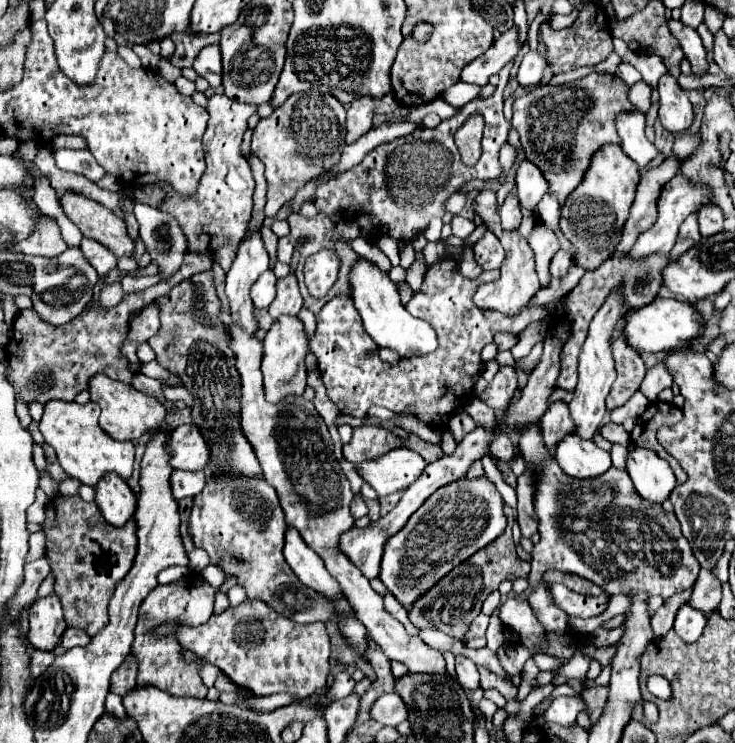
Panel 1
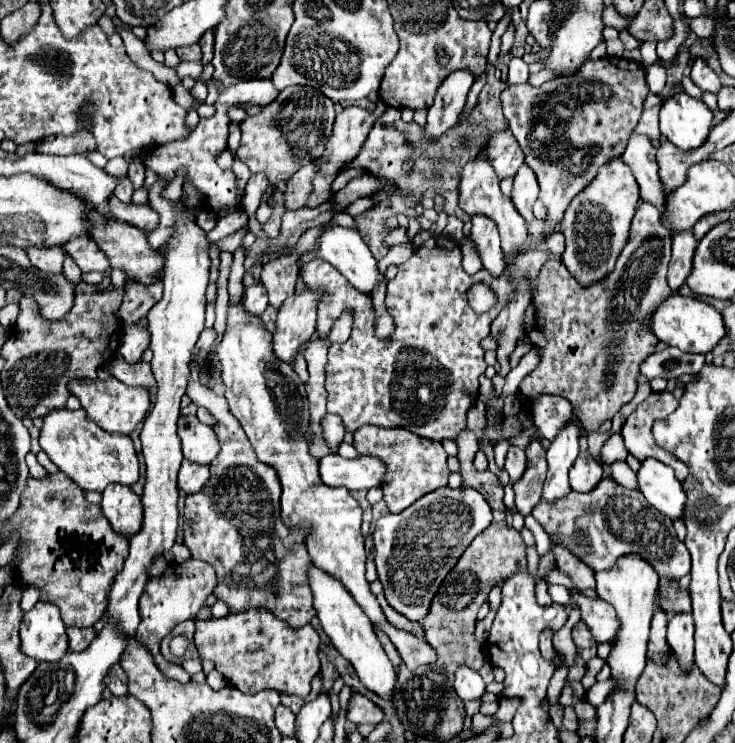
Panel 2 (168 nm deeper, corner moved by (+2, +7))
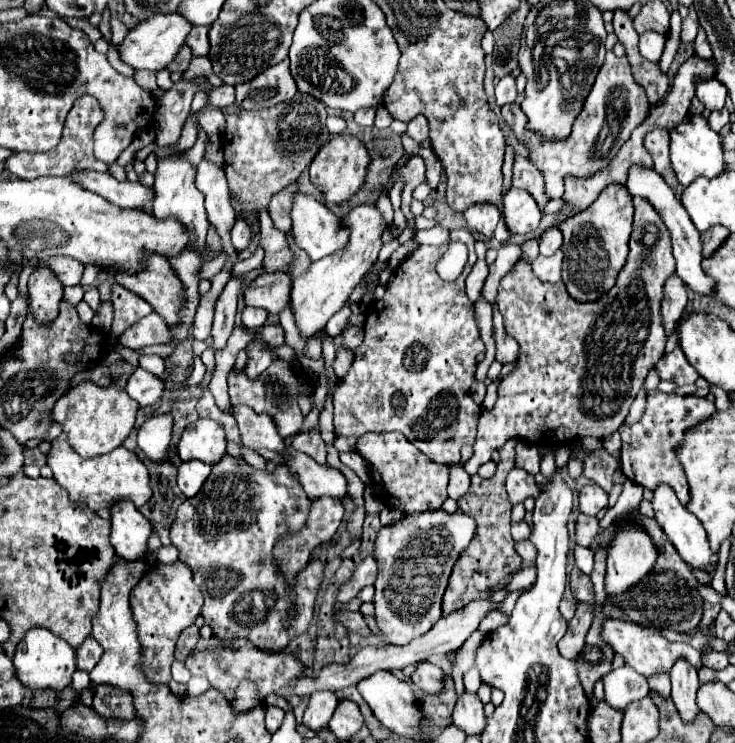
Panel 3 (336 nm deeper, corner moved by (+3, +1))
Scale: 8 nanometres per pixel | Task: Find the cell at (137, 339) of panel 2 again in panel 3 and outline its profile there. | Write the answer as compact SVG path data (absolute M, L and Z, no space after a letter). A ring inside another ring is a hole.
M136 366L134 374L126 382L126 392L140 406L150 406L162 396L164 386L158 382L158 378L154 374L144 370L142 366Z

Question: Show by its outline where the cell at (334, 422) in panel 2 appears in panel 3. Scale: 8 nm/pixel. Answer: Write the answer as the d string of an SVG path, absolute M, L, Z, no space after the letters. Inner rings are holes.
M314 337L309 338L306 341L304 355L314 360L320 359L322 356L322 343L316 340Z

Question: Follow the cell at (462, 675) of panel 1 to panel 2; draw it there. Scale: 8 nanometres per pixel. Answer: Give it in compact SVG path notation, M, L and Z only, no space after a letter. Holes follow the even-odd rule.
M463 666L457 670L455 674L455 680L453 680L453 688L457 692L457 696L463 700L463 702L469 702L469 700L481 700L481 696L485 694L485 682L483 678L479 676L479 672Z

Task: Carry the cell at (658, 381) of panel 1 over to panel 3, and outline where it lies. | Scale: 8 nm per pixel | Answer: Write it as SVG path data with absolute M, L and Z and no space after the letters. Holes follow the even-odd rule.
M674 348L674 352L662 356L662 360L656 364L660 380L674 382L676 386L694 384L698 378L696 368L686 360L686 356L680 352L680 348Z

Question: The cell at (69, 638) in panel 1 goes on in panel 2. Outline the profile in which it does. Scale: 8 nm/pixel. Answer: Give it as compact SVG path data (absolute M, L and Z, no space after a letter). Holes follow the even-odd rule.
M67 628L67 636L69 636L69 646L73 652L81 652L85 648L89 648L89 644L95 638L95 630L93 628L85 628L85 630L77 630L77 628Z

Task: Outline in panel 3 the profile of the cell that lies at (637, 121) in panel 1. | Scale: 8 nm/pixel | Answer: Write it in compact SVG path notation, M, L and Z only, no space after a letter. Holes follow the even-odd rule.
M632 164L630 172L628 172L628 182L626 188L632 196L640 196L644 200L648 200L656 212L660 212L670 236L672 236L672 248L674 248L674 258L676 258L676 274L686 282L688 288L692 288L694 292L702 294L702 296L710 296L714 290L714 280L708 278L700 266L702 262L702 244L700 244L700 232L694 228L688 212L684 210L682 202L676 198L676 194L672 192L672 188L664 182L664 178L660 174L656 174L654 168L644 168L642 164L636 166Z

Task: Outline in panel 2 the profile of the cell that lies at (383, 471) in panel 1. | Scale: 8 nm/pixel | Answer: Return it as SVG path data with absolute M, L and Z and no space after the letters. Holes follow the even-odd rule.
M327 454L319 460L319 476L331 488L369 490L381 486L385 464L379 458L361 456L357 460L341 458L339 454Z

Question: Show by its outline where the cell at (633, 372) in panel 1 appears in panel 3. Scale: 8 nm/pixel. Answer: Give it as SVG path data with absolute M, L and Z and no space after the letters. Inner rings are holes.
M634 198L634 232L630 236L628 260L620 270L614 288L610 288L610 292L600 296L596 302L578 302L568 296L562 282L542 282L532 274L530 264L514 264L514 268L500 280L498 306L504 316L506 332L520 344L518 366L502 380L496 406L492 410L484 410L480 416L474 456L464 464L466 472L470 476L476 474L478 466L490 460L490 452L500 448L510 438L522 438L536 444L538 440L574 440L584 436L606 438L618 430L628 414L632 400L642 388L644 378L664 356L666 332L660 316L660 300L664 282L672 272L674 256L668 230L652 204L642 198Z

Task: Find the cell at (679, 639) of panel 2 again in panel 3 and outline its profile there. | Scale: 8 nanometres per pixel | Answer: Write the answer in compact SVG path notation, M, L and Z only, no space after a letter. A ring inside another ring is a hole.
M680 658L670 670L670 678L672 678L672 700L682 720L686 722L694 720L694 716L700 712L700 708L696 706L696 690L700 686L698 670L692 668L688 660Z

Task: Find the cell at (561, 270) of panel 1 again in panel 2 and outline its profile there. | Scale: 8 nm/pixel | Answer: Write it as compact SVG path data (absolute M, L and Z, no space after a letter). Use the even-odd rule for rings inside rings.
M555 232L551 238L547 238L545 246L547 246L547 250L549 250L553 256L559 258L559 256L563 254L563 250L565 250L565 238L563 238L563 234L561 234L561 232Z

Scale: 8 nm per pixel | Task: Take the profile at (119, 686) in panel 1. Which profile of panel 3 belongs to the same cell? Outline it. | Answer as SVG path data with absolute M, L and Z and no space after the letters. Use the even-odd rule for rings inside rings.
M108 684L96 686L96 696L92 708L104 718L122 718L128 720L134 716L134 704L130 692L112 688Z

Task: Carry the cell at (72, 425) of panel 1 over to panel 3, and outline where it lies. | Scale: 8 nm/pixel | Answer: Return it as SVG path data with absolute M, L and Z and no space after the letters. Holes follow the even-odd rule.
M62 434L52 442L50 452L46 454L46 462L54 472L54 480L68 490L70 500L88 504L88 508L98 510L98 508L110 508L112 504L120 500L130 500L136 508L146 504L152 496L150 490L150 474L146 466L140 462L140 458L126 450L124 446L112 450L110 454L96 456L96 460L82 458L80 454L74 452L74 448L66 442L66 436Z

